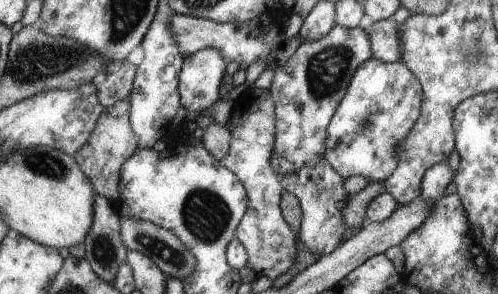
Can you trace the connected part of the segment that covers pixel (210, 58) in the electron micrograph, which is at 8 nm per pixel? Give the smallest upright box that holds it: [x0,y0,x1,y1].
[177,48,228,113]

